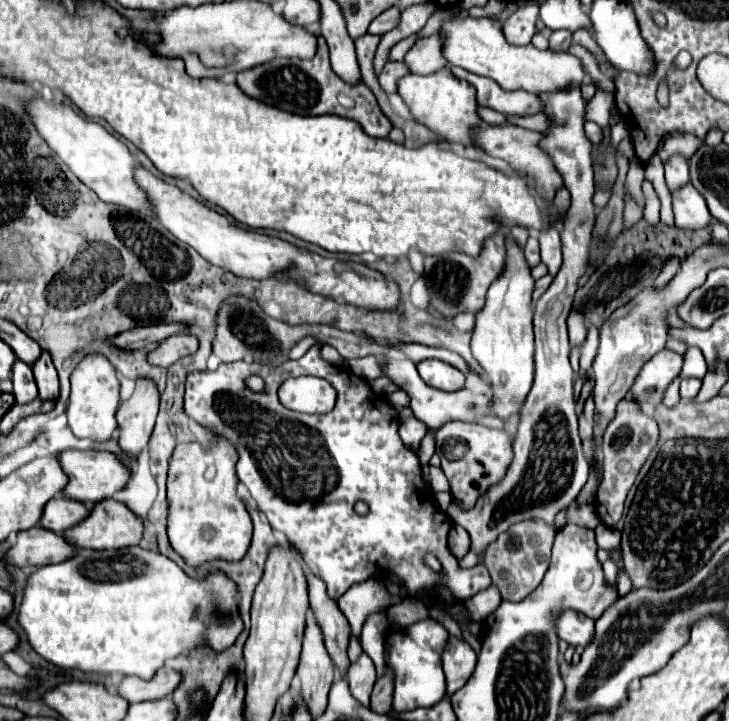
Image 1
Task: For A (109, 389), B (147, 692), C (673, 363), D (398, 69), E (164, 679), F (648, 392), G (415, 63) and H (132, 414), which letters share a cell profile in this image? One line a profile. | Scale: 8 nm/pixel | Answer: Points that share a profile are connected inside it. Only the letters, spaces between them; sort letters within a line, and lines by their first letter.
A
B E
C F
D
G
H

